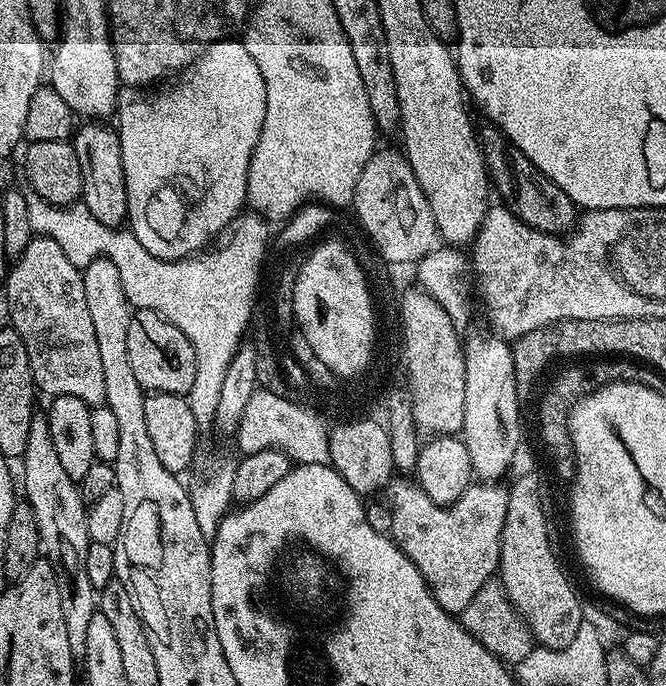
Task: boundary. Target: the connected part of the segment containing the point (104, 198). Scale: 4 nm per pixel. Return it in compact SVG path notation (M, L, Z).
M84 122L75 129L70 143L74 154L78 154L78 166L82 170L80 195L86 210L102 222L102 226L119 228L128 219L126 202L126 174L122 170L122 146L120 133L115 127L107 128L104 122Z

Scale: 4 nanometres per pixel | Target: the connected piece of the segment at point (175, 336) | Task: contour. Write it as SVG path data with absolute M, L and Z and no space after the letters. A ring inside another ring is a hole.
M150 308L133 311L130 326L126 333L127 353L130 367L138 378L145 393L165 392L175 396L184 396L194 386L194 346L182 330L160 313Z

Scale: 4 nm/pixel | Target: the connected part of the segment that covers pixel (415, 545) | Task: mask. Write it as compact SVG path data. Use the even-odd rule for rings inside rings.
M393 478L387 486L367 505L368 520L374 527L384 529L395 544L418 566L418 574L434 594L438 606L451 616L459 617L466 606L473 601L474 594L482 584L497 575L500 567L500 543L502 526L506 522L508 488L500 482L473 482L454 503L447 506L436 504L422 490L415 479Z

